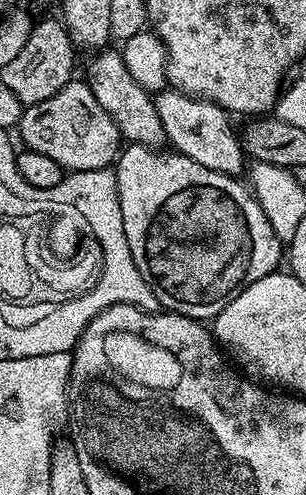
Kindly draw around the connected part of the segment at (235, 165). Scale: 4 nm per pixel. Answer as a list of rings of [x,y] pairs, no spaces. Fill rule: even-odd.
[[[165,90],[155,97],[158,118],[162,118],[164,134],[169,145],[173,144],[179,155],[206,166],[206,170],[218,170],[227,176],[239,177],[244,168],[246,153],[241,139],[232,133],[228,125],[229,113],[208,100],[184,95],[183,92]]]

